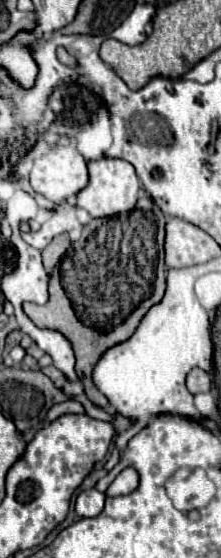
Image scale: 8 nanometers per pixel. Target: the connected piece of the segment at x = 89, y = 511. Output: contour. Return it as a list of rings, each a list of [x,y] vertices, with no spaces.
[[[88,489],[88,491],[82,491],[78,497],[76,497],[76,513],[80,517],[96,517],[102,513],[104,509],[104,495],[98,491],[98,489]]]

